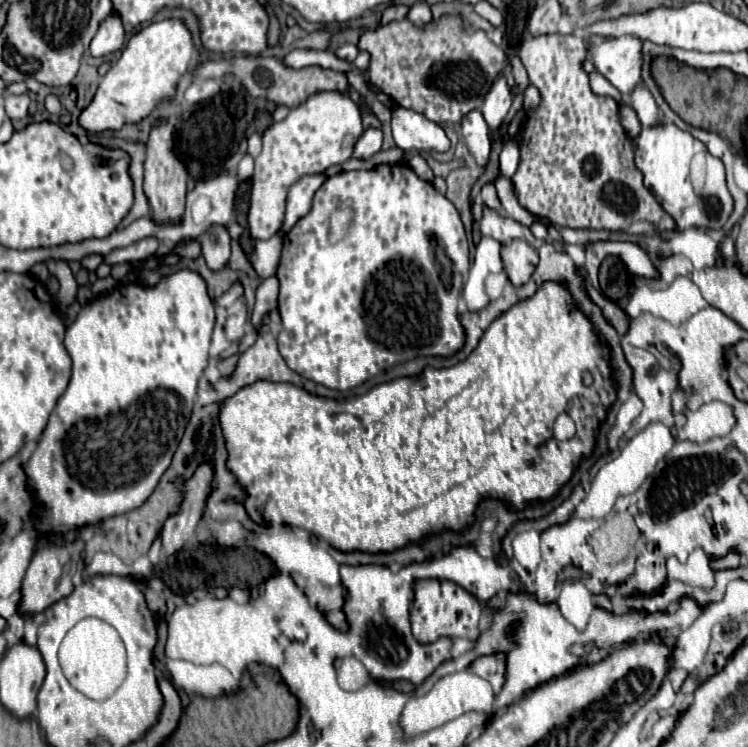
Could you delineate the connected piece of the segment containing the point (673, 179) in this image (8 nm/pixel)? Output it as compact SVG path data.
M662 122L656 126L642 126L640 134L632 138L632 144L636 150L636 166L644 176L644 186L674 218L678 228L718 230L726 224L732 212L732 196L726 188L724 164L714 158L700 140L672 122Z

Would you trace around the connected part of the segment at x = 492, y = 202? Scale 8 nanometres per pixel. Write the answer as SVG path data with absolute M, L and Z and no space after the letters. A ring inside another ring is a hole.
M488 182L488 184L482 186L480 198L482 198L482 202L484 202L488 208L496 210L498 214L502 214L502 204L500 204L500 200L498 200L498 194L496 194L496 188L494 188L492 182Z

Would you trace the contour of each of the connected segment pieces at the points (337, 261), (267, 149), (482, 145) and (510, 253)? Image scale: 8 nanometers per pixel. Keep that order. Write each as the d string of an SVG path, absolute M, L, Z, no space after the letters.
M378 164L370 170L334 174L316 190L310 212L304 218L300 218L294 224L294 228L284 236L280 266L276 274L280 282L278 312L282 318L282 332L278 334L280 354L294 372L300 372L300 376L332 390L348 390L360 386L366 380L380 374L382 370L386 370L388 366L408 362L416 356L452 356L464 344L464 330L460 326L456 306L460 300L462 280L468 266L468 240L458 210L446 196L438 194L430 182L420 180L408 164Z
M316 92L300 106L292 108L290 114L282 122L274 122L264 134L264 148L256 158L256 172L252 178L252 196L250 196L250 212L248 212L248 230L254 240L272 238L284 220L284 202L288 188L306 174L320 174L332 164L340 164L352 156L352 148L362 132L362 116L358 104L342 92Z
M470 110L462 118L462 136L468 150L476 158L478 166L486 166L490 156L490 138L488 138L488 124L480 110Z
M512 240L502 246L502 262L510 282L514 286L522 286L530 280L538 264L538 252L526 240Z

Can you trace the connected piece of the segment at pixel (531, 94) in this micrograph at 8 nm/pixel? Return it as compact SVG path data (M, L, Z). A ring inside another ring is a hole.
M528 86L528 88L524 90L524 110L526 110L526 112L532 112L532 110L538 106L538 102L540 102L540 92L538 92L538 88L536 88L536 86Z

